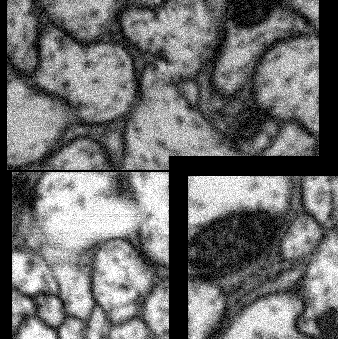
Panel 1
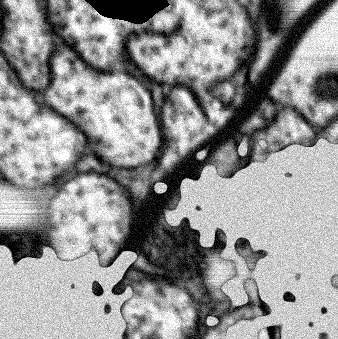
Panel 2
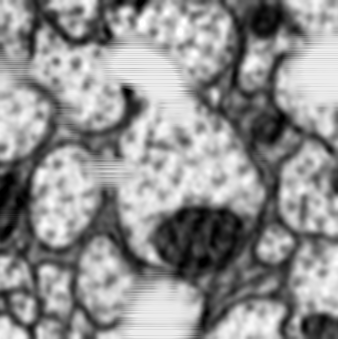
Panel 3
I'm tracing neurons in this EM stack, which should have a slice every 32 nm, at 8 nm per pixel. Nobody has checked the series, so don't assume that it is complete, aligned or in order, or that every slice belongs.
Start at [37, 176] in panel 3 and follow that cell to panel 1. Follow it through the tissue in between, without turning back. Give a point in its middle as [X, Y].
[77, 191]

